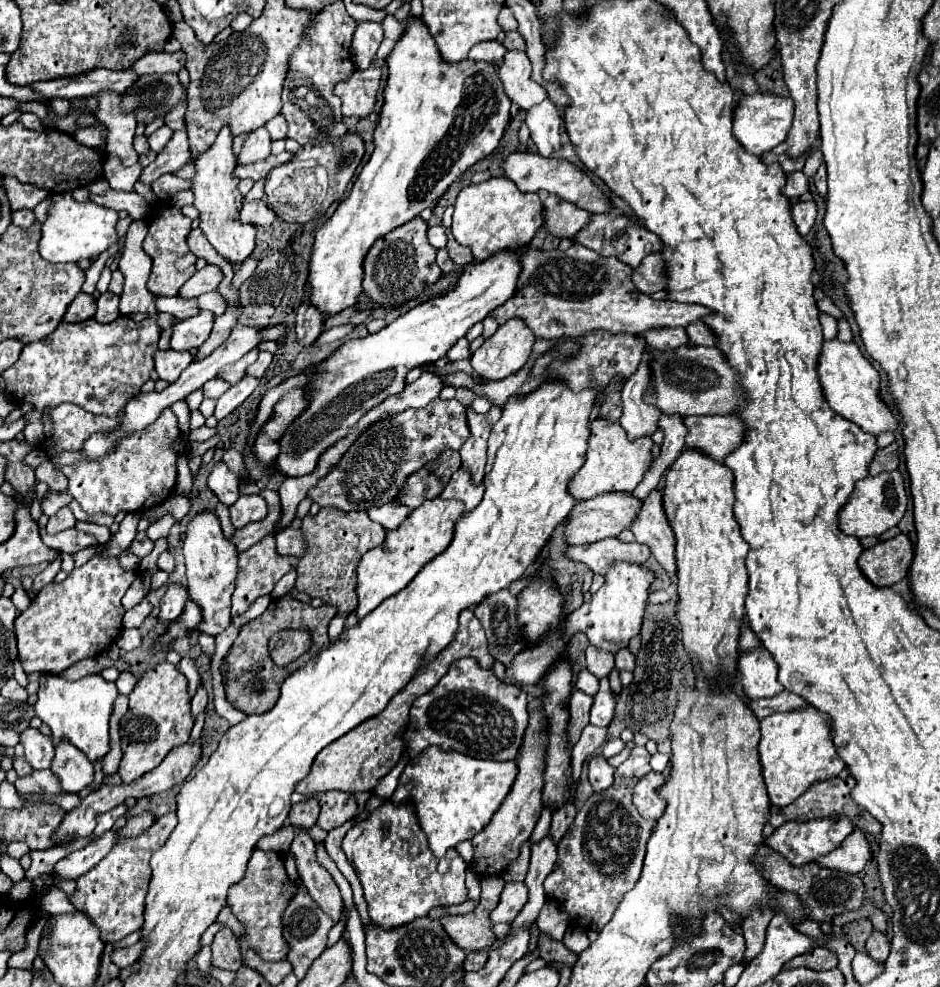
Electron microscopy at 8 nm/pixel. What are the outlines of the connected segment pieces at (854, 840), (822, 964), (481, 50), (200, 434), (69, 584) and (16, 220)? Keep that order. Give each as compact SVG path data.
M855 830L853 834L849 834L849 838L845 838L845 842L841 842L837 850L831 850L829 854L825 854L825 858L817 858L817 864L829 870L859 874L869 858L871 850L865 840L865 834L861 830Z
M821 946L807 954L793 958L791 962L785 964L785 968L799 968L799 966L805 966L811 970L831 970L831 968L837 968L837 954L833 950Z
M497 40L493 42L481 42L477 46L473 46L473 50L467 54L465 60L473 60L473 62L489 62L489 64L499 64L505 56L505 48L503 44L499 44Z
M203 425L202 427L190 431L189 433L189 441L195 442L204 442L216 434L217 430L208 428L207 426Z
M95 554L81 568L63 582L47 584L31 602L29 610L15 620L19 660L27 674L31 672L55 672L59 674L73 662L99 656L121 634L123 606L121 598L137 578L135 570L127 570L119 564L119 558L105 558Z
M17 210L13 212L13 224L21 226L21 228L29 228L35 222L35 216L31 210Z

